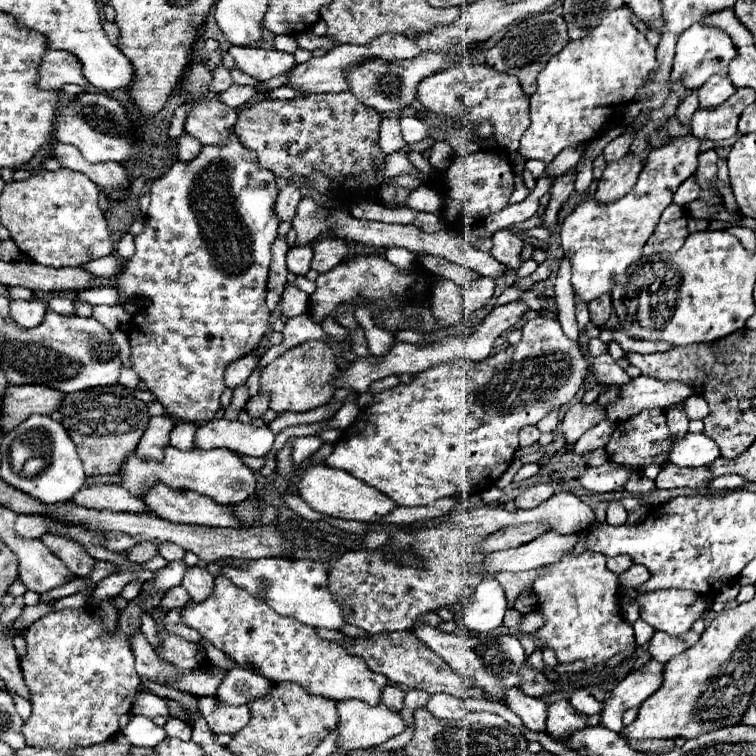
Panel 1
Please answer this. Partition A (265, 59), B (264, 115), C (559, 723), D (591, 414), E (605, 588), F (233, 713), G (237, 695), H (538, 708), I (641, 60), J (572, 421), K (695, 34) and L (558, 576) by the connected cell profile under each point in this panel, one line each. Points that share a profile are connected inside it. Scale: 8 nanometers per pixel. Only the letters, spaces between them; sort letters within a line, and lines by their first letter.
A
B
C
D J
E L
F
G
H
I
K

